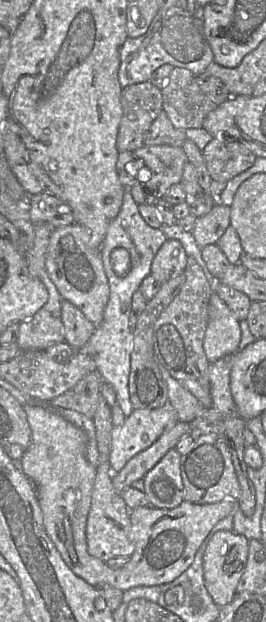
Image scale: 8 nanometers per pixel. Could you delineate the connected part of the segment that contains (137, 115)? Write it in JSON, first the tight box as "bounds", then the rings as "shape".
{"bounds":[117,81,163,152],"shape":[[[150,81],[122,88],[123,116],[117,148],[119,152],[135,151],[144,146],[144,138],[153,121],[163,111],[161,88]]]}

